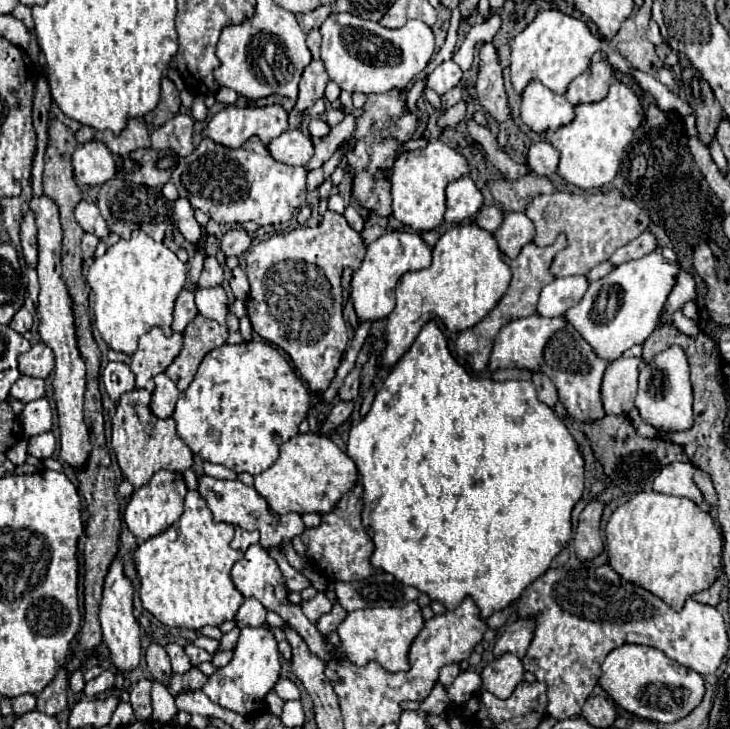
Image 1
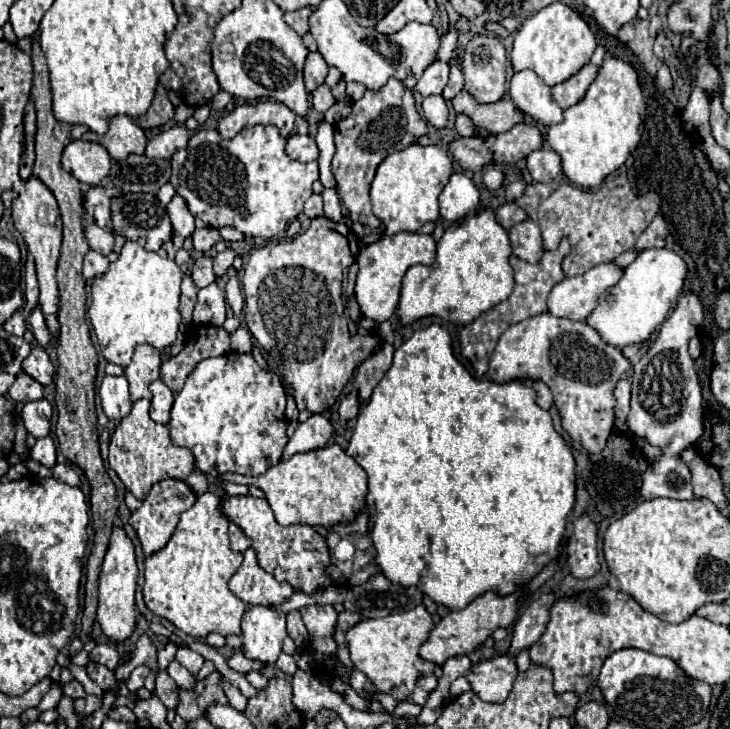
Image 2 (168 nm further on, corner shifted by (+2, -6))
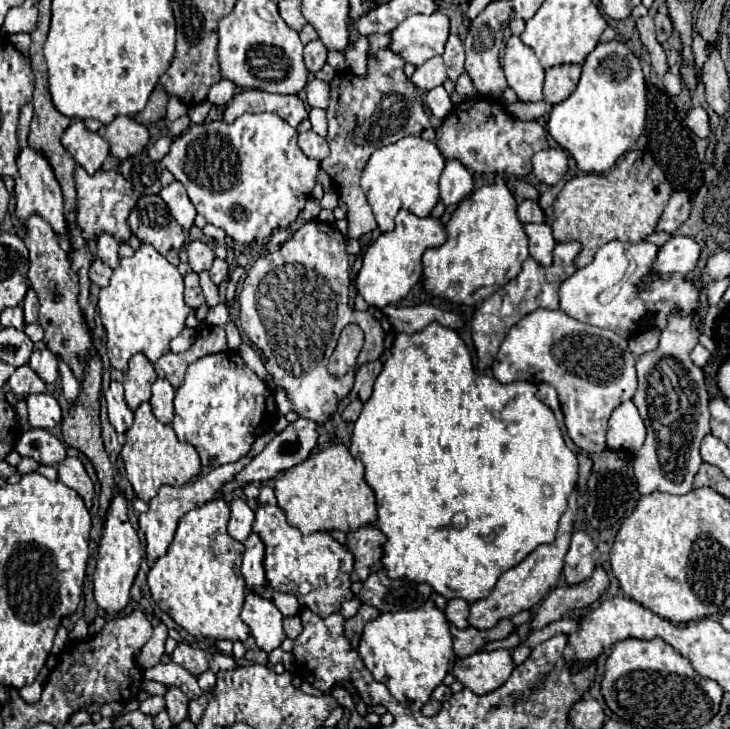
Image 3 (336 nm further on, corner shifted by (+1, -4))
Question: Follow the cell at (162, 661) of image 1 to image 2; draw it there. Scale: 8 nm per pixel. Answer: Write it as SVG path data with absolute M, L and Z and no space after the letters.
M160 670L156 674L156 690L154 690L154 694L160 698L160 702L166 708L176 708L176 704L178 704L178 686L168 676L166 670Z

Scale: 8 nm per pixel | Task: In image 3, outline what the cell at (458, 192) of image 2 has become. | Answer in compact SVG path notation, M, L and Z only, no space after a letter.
M447 160L439 178L439 188L445 206L459 204L473 192L473 176L459 160Z

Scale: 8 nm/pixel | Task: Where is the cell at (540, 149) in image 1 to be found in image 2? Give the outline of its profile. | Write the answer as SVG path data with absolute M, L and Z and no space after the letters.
M540 148L540 150L530 152L526 162L528 162L528 170L534 182L552 182L562 170L560 156L550 148Z

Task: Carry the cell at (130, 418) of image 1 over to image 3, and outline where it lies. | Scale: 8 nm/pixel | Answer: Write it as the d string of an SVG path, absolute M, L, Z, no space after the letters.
M149 402L141 404L135 410L135 422L127 430L125 436L127 436L127 440L125 440L121 458L125 462L127 478L133 484L137 498L141 498L143 502L149 502L151 498L155 498L163 484L183 486L183 484L191 482L195 476L199 476L201 462L199 462L199 454L195 452L195 448L191 444L179 442L173 428L169 424L161 424L153 416Z

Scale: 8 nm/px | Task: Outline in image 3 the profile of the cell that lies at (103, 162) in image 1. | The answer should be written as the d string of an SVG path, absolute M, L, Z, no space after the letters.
M83 120L71 122L71 126L61 136L61 144L89 174L95 174L109 154L109 142L97 132L87 130Z

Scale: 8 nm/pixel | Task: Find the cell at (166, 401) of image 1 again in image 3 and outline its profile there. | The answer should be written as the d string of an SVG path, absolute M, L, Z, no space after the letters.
M157 380L151 386L151 400L149 400L149 404L153 408L155 418L159 422L163 422L163 424L171 424L171 420L175 416L173 396L175 396L175 388L167 380Z

